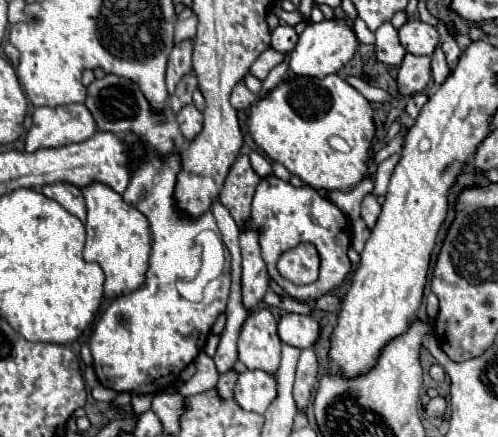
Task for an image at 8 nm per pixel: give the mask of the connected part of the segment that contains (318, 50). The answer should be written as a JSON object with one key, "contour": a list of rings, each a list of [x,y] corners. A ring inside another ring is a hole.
{"contour":[[[332,18],[322,22],[312,22],[300,34],[294,52],[290,54],[290,76],[314,76],[324,78],[336,74],[354,56],[358,48],[358,38],[344,18]]]}

